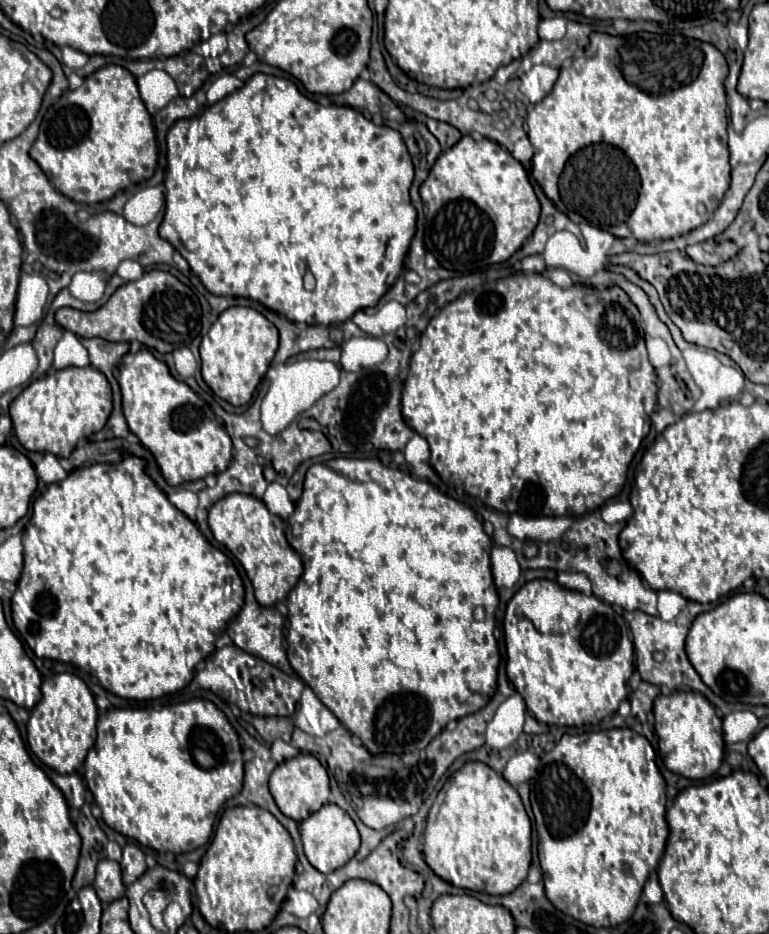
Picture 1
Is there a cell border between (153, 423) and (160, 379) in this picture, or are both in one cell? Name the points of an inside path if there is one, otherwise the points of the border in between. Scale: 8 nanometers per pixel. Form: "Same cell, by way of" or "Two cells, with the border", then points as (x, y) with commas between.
Same cell, by way of (157, 393)

